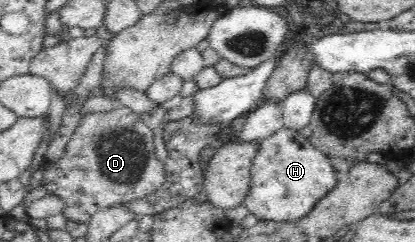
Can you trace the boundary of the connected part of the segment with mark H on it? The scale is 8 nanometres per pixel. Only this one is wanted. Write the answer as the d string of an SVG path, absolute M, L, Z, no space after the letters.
M282 127L260 141L251 167L251 187L243 205L259 220L292 222L314 209L318 201L338 185L337 171L329 157L314 147L309 138L293 129Z

